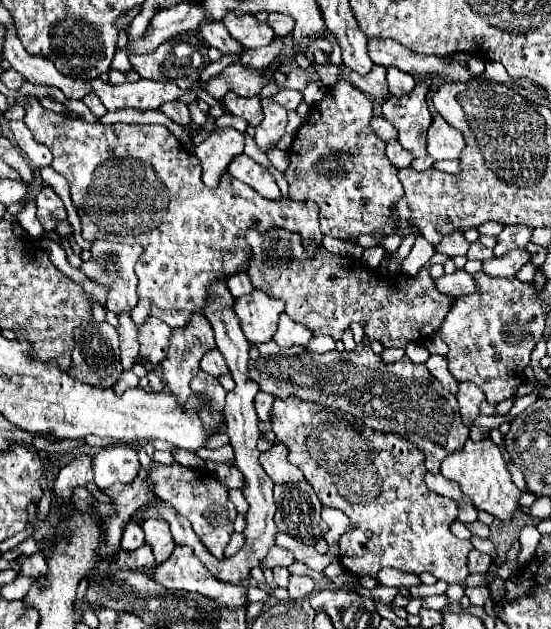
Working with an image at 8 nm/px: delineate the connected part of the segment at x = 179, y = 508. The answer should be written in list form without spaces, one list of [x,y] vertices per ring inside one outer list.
[[[173,462],[169,466],[155,464],[149,474],[149,480],[155,482],[153,490],[155,490],[157,498],[171,504],[177,514],[185,516],[191,522],[191,528],[195,530],[199,540],[209,548],[209,552],[215,558],[221,560],[223,550],[229,544],[229,538],[233,534],[233,522],[237,516],[237,510],[227,496],[227,492],[229,492],[227,486],[221,484],[211,472],[207,472],[207,484],[205,484],[205,476],[201,476],[199,470],[185,468],[179,462]]]

